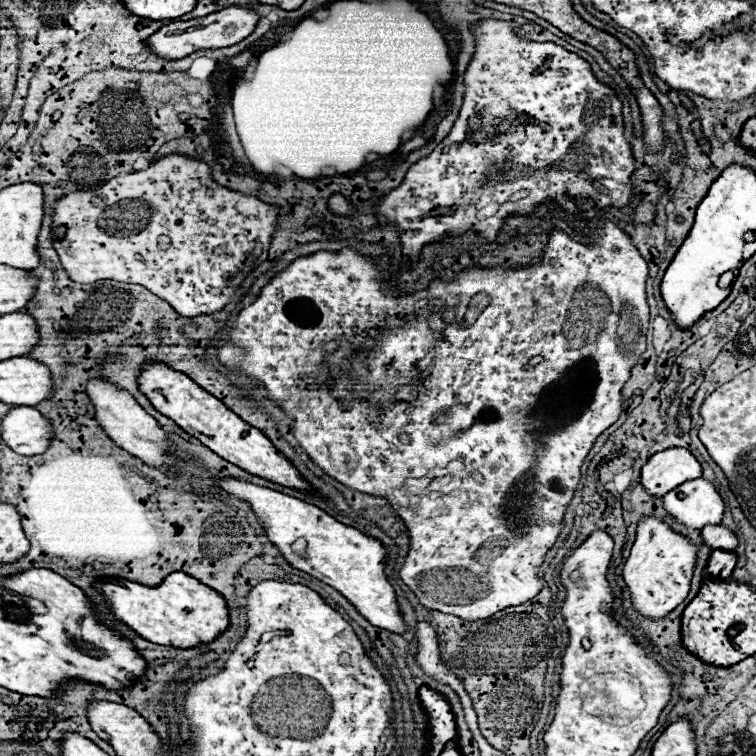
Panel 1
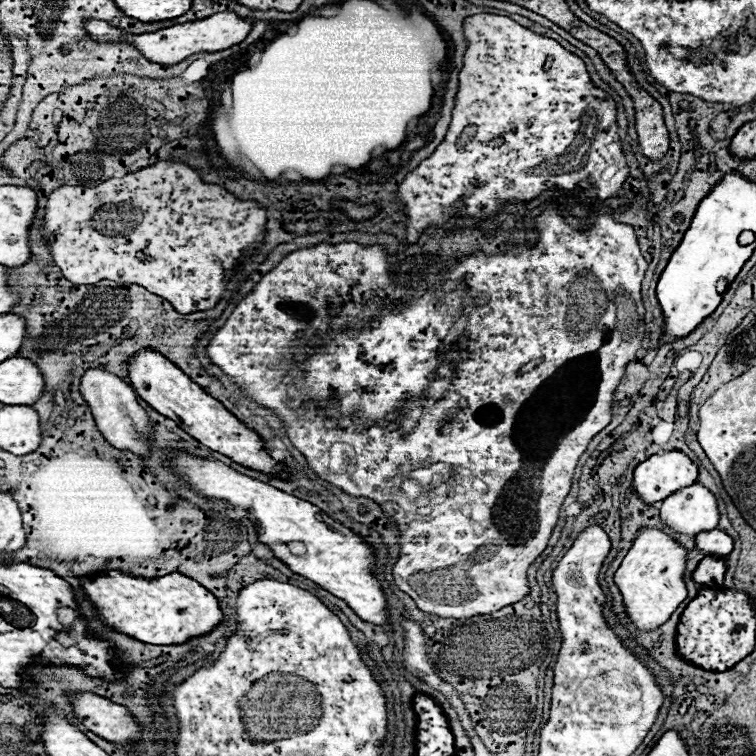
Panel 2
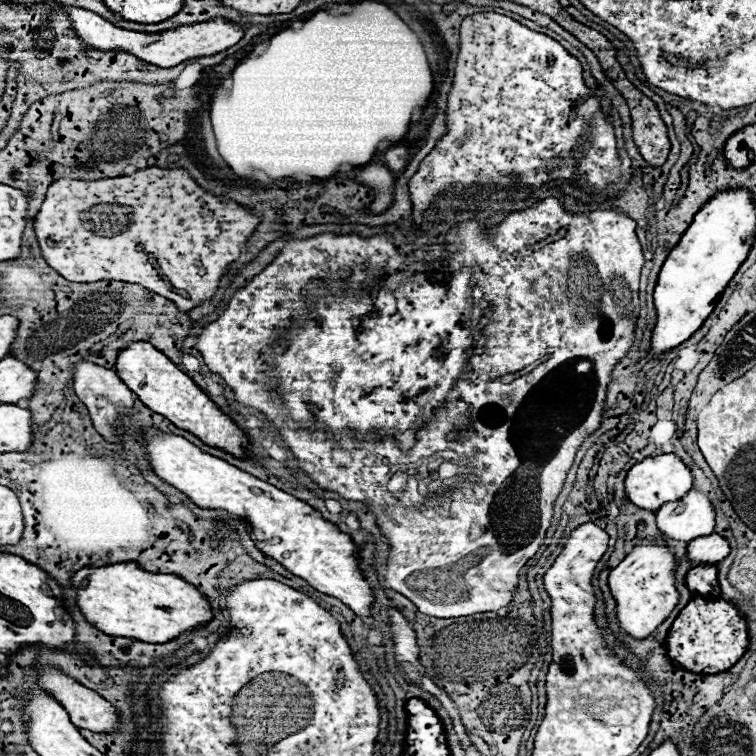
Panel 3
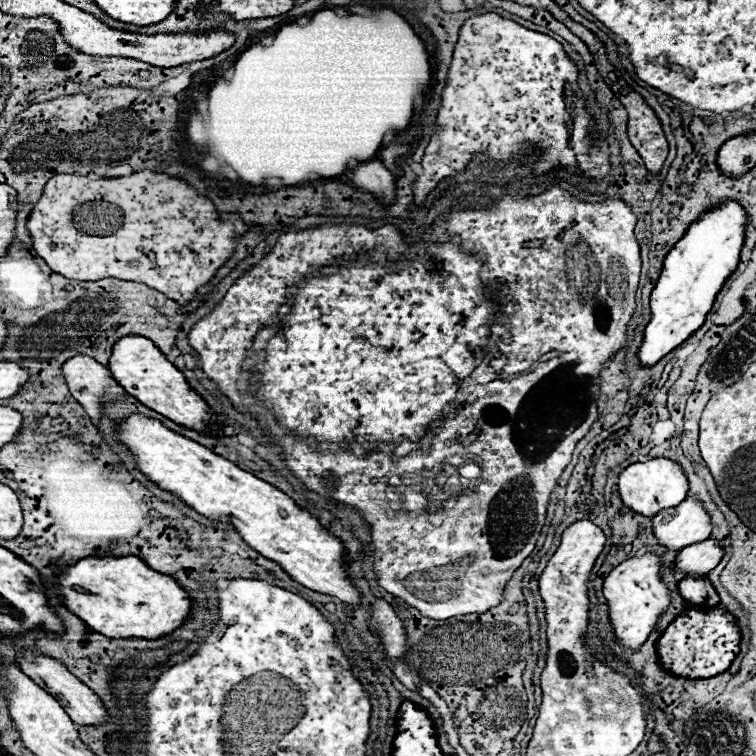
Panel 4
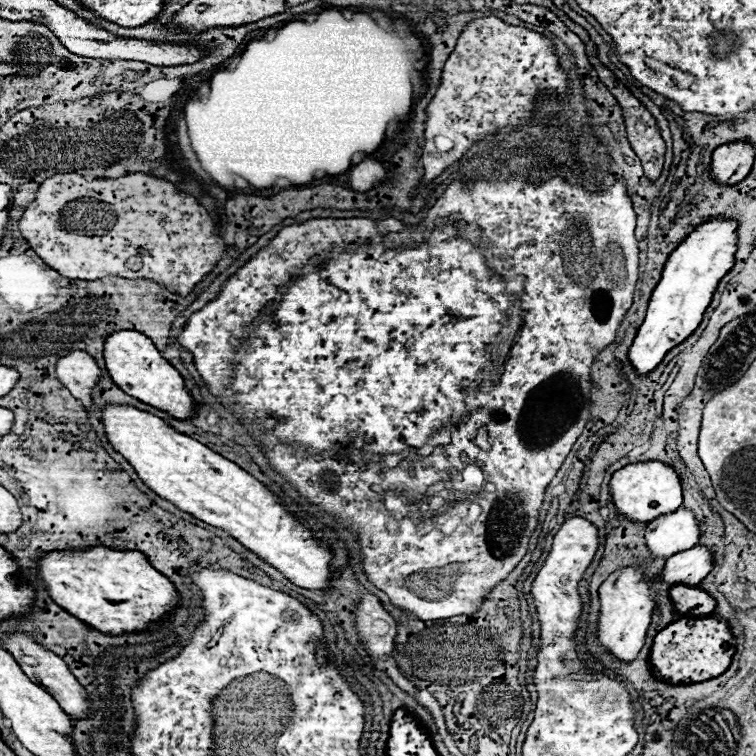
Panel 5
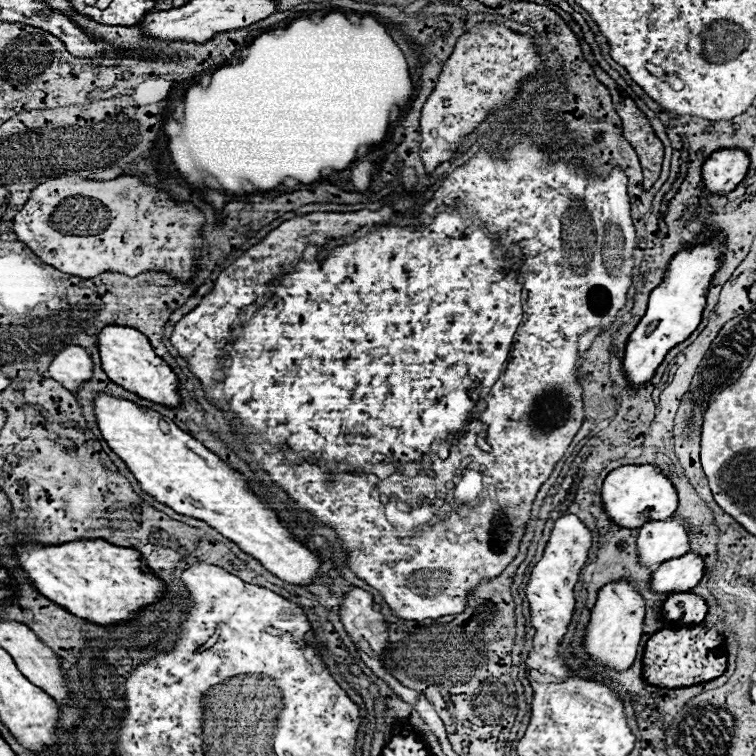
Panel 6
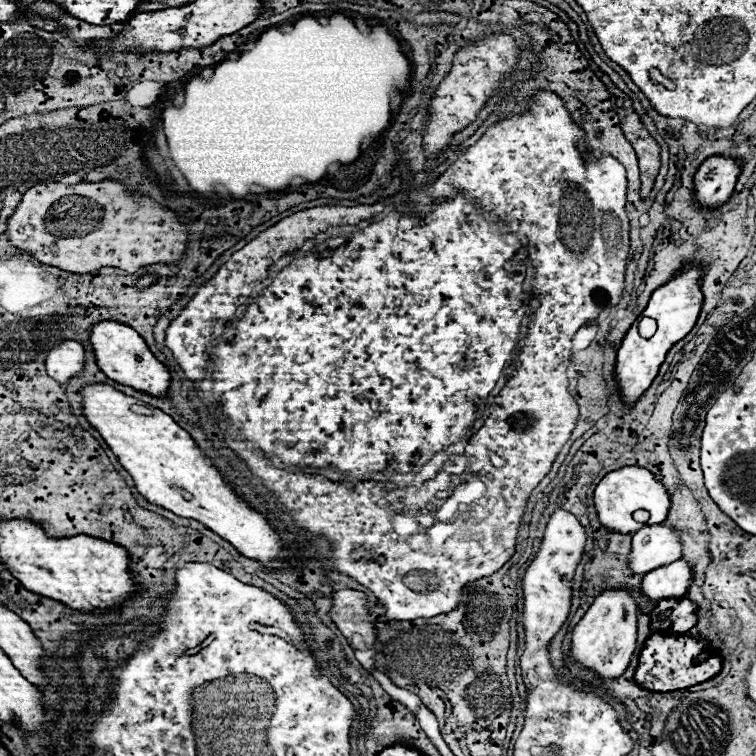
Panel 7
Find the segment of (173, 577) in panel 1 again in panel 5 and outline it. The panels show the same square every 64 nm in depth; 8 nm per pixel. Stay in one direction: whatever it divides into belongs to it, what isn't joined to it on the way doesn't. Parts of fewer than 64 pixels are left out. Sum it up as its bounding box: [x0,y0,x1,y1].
[36,546,180,634]

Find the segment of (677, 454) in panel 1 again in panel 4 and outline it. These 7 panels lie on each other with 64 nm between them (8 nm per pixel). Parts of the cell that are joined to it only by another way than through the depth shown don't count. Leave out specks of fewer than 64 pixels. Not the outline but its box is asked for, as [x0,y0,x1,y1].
[616,458,688,516]

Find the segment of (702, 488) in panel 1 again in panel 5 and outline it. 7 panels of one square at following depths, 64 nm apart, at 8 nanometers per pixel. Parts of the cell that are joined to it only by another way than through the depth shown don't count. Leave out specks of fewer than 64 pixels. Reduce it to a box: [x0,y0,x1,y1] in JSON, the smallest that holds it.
[644,508,700,558]

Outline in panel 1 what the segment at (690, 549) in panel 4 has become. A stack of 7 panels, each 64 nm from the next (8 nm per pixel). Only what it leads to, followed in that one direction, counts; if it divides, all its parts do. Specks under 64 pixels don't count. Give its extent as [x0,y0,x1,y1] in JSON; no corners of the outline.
[700,524,738,552]

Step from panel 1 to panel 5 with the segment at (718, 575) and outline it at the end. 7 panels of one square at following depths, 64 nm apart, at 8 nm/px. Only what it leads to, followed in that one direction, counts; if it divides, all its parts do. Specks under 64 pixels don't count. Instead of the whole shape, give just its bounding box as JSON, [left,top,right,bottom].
[668,586,716,618]

